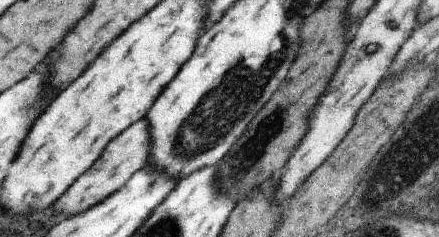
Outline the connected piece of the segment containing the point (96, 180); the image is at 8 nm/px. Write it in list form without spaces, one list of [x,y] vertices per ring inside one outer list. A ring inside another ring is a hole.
[[[148,119],[132,124],[128,132],[122,132],[112,144],[108,146],[108,152],[96,162],[96,168],[92,172],[80,176],[80,180],[72,185],[72,192],[63,194],[58,202],[52,207],[53,212],[63,219],[82,215],[83,212],[90,211],[92,207],[106,200],[109,196],[119,191],[140,169],[147,166],[151,155],[151,128]]]

